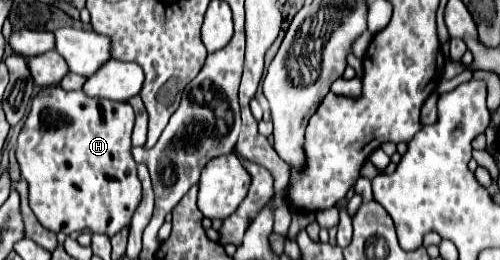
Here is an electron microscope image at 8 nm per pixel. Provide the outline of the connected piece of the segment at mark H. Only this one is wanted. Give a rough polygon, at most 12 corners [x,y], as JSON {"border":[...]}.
{"border":[[40,90],[16,160],[38,222],[114,236],[134,110]]}

